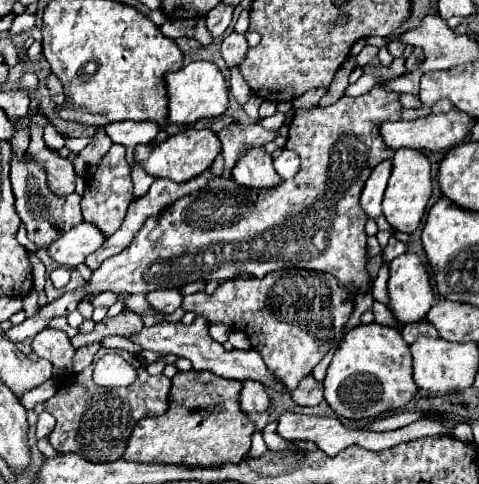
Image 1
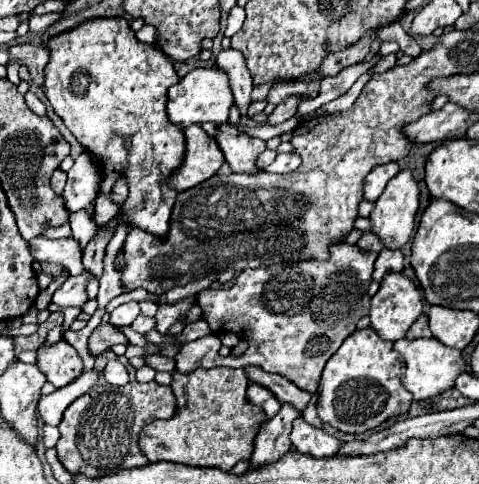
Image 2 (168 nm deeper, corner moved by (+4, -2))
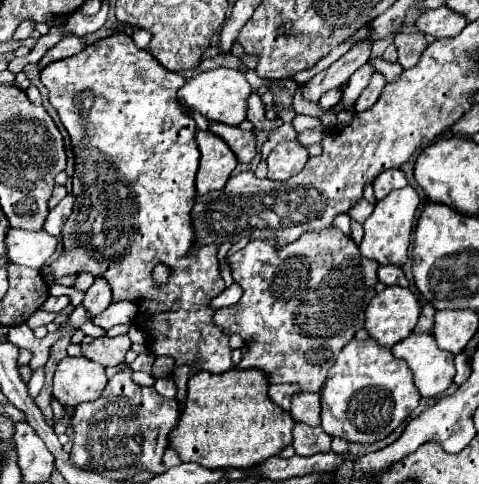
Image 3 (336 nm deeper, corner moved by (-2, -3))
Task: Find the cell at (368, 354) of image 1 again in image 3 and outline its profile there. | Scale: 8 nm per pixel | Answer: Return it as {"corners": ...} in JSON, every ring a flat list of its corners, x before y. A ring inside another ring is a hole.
{"corners":[[352,339,340,351,320,397,322,429,348,443,376,443,386,439,420,401,420,393,406,361,396,359,388,347,374,343,374,339]]}

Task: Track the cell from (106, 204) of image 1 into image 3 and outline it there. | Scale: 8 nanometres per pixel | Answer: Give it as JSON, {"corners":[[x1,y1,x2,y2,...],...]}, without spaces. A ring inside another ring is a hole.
{"corners":[[94,281,94,285,86,291,84,295,84,301,82,301,82,307,88,311,90,317,96,317,98,313,102,313,108,305,112,303,112,293,110,293,110,287,106,281]]}

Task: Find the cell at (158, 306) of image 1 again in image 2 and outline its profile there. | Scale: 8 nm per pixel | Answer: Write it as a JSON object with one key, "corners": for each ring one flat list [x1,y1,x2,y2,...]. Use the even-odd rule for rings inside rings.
{"corners":[[128,302,118,306,112,314,110,314,110,324,114,326,130,326,134,322,134,318,140,314,140,302]]}

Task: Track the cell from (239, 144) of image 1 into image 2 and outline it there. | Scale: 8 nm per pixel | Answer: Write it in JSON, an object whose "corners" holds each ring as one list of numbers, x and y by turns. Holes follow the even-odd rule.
{"corners":[[288,96,282,104,276,106,276,110,268,116,268,124,270,126,278,126,282,122,286,122,288,118,292,118,296,114,296,108,298,108,298,102,300,102,302,96]]}

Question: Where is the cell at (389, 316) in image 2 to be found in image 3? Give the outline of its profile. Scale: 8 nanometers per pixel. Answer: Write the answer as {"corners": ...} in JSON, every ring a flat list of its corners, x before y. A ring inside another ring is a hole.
{"corners":[[392,285,376,293,366,309,368,335,382,347,392,347,408,337,418,321,420,303,410,289]]}

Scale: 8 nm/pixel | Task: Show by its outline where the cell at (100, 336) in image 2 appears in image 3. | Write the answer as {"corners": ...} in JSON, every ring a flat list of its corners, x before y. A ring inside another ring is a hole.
{"corners":[[120,335,120,337,98,337,94,343,90,345,82,345,82,355,90,361,96,361,104,367,110,365,120,365,124,361,124,355,130,349,130,339,128,335]]}

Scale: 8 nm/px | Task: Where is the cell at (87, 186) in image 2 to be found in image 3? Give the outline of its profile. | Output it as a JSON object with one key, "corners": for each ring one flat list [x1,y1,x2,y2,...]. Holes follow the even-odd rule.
{"corners":[[70,193,70,195,64,197,54,209,50,209,50,215,48,215,46,227,44,227,50,235,60,237,60,229,62,229,64,221,66,221,66,219,70,217,70,213,72,213,72,203,74,203,74,195]]}

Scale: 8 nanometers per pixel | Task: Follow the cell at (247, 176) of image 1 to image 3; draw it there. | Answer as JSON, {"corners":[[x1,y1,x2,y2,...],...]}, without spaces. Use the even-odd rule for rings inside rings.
{"corners":[[208,121,208,129,222,137,230,149,234,151,234,155,238,157,238,161,242,163,250,163,252,157,256,155,256,135,254,131,242,131,240,127,232,127,226,123,210,123]]}

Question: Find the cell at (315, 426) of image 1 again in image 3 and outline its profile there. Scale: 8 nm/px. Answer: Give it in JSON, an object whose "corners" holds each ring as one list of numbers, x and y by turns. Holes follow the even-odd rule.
{"corners":[[296,423,292,447,300,457,328,453,330,451,330,435,326,435,322,431,322,427,310,427,306,423]]}

